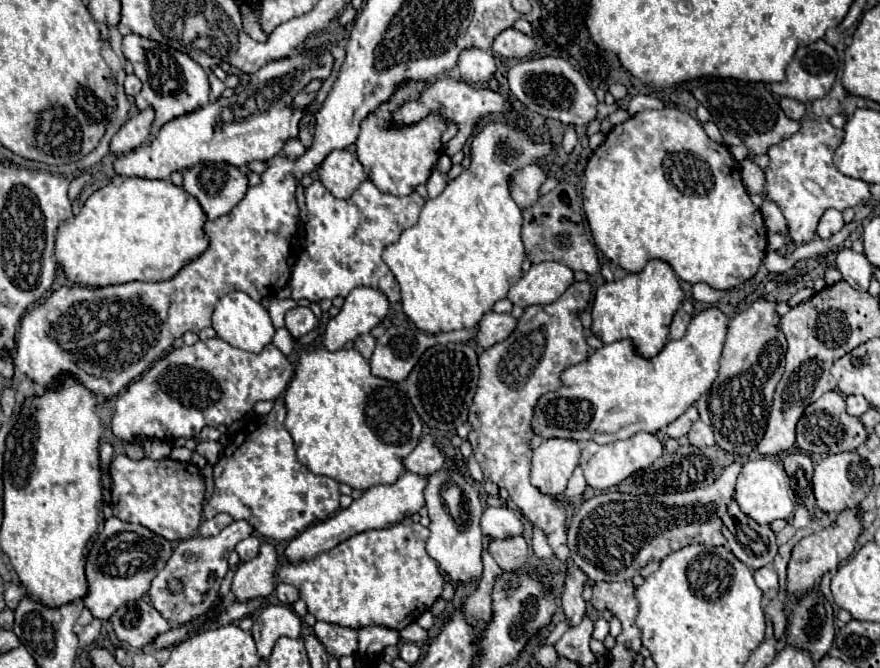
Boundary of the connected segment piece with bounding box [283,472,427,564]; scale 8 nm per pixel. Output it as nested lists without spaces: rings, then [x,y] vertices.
[[[405,472],[393,484],[379,484],[379,486],[365,490],[363,496],[359,500],[353,500],[353,504],[349,508],[339,510],[331,518],[309,526],[305,532],[301,532],[297,538],[293,538],[289,542],[289,546],[285,548],[285,554],[283,554],[285,562],[287,564],[301,564],[301,562],[315,558],[321,552],[335,548],[339,542],[343,542],[359,532],[375,530],[375,528],[389,528],[389,526],[399,524],[403,518],[413,516],[415,512],[419,512],[425,506],[425,498],[423,498],[425,484],[427,484],[427,478],[411,476],[411,472]]]

